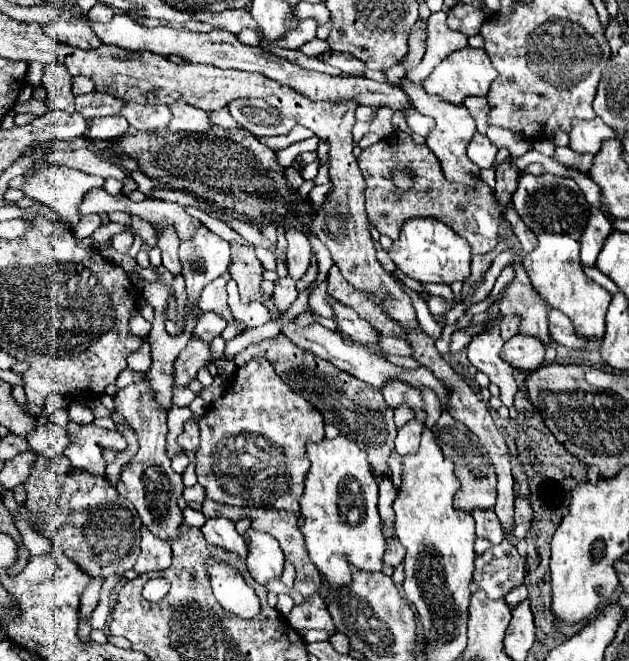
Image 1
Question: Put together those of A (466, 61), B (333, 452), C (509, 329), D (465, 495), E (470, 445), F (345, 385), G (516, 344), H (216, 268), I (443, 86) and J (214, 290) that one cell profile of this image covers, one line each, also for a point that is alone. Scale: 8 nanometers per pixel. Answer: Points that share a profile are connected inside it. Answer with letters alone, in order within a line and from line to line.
A I
B
C
D E
F
G
H
J

